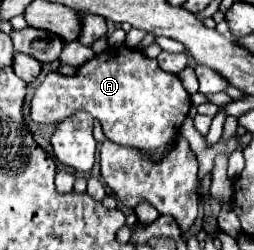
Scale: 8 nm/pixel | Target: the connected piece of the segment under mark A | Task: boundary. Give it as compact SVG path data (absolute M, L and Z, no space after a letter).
M119 46L97 54L75 76L49 72L31 100L31 118L37 124L59 124L75 110L85 110L101 122L103 134L111 142L161 162L175 146L189 108L191 98L177 76L163 72L157 60L147 58L143 52Z

